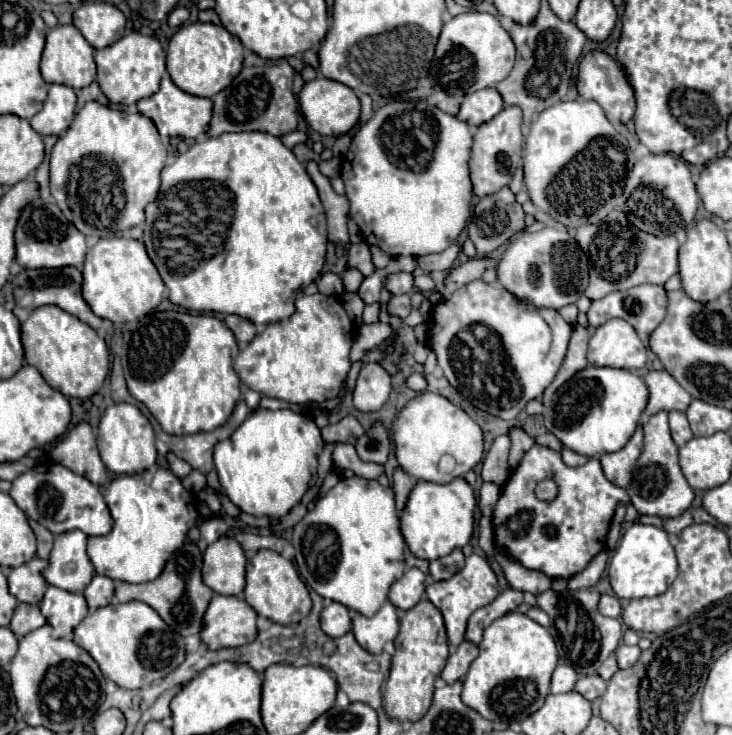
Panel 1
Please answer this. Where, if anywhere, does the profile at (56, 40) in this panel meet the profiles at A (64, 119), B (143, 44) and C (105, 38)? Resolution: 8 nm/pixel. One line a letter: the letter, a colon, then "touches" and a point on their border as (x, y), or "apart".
A: touches (63, 84)
B: touches (95, 64)
C: touches (83, 36)

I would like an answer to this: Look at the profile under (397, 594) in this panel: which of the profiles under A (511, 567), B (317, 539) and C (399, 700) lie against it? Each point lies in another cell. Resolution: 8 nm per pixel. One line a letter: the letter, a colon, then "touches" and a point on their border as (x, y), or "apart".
A: apart
B: touches (395, 582)
C: touches (412, 606)

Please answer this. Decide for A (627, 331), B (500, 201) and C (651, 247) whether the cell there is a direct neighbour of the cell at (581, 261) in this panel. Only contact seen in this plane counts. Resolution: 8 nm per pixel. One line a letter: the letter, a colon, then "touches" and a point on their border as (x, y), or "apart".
A: apart
B: touches (511, 239)
C: touches (588, 260)

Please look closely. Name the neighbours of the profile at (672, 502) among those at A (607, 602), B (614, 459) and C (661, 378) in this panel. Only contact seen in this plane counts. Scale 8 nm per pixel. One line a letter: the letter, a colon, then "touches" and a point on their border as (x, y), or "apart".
A: apart
B: touches (639, 455)
C: touches (657, 411)

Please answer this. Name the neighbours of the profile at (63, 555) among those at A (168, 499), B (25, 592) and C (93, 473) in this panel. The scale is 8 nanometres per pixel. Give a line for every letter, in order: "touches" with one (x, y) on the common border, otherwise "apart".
A: touches (90, 561)
B: touches (43, 575)
C: apart

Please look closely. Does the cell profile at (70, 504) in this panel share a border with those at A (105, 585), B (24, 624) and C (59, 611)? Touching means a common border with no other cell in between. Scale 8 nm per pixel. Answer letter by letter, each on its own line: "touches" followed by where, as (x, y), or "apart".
A: apart
B: apart
C: apart

